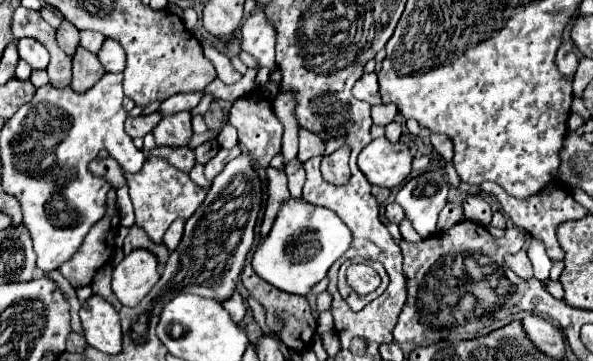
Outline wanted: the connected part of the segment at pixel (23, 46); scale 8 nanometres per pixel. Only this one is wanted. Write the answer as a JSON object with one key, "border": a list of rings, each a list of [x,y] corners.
{"border":[[[21,38],[21,40],[17,40],[17,48],[19,48],[19,56],[31,68],[47,68],[49,52],[39,40],[35,40],[35,38]]]}

